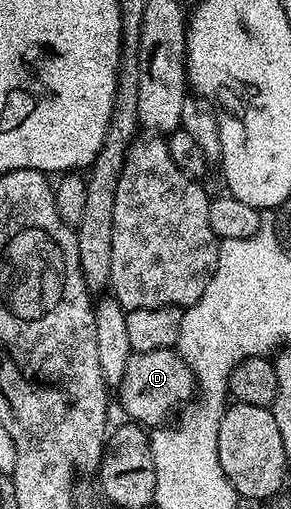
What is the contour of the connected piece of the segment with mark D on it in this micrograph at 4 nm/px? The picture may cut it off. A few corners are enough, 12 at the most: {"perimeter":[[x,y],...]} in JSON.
{"perimeter":[[174,349],[133,353],[117,387],[126,417],[159,428],[197,383]]}

